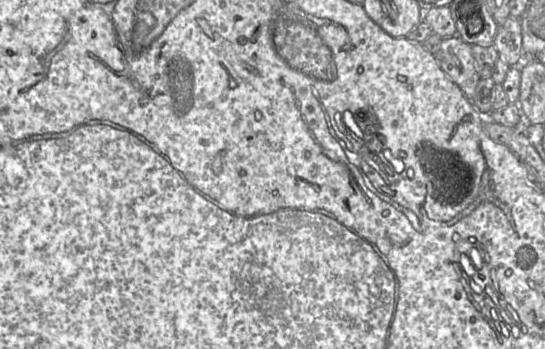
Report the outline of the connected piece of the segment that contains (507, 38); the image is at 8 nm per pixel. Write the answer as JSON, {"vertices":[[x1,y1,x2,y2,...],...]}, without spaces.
{"vertices":[[508,17,502,25,499,25,493,46,500,60,510,67,520,66,524,61,520,19]]}

